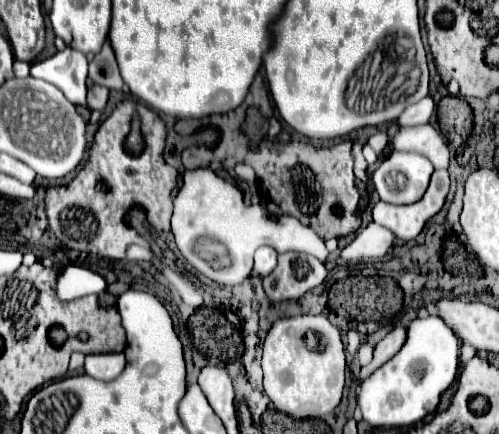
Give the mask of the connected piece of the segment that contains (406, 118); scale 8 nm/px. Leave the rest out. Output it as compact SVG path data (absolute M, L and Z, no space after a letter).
M425 96L421 98L419 102L411 104L399 118L397 118L397 124L399 126L415 126L415 124L425 124L429 122L431 114L435 112L435 102L431 96Z

